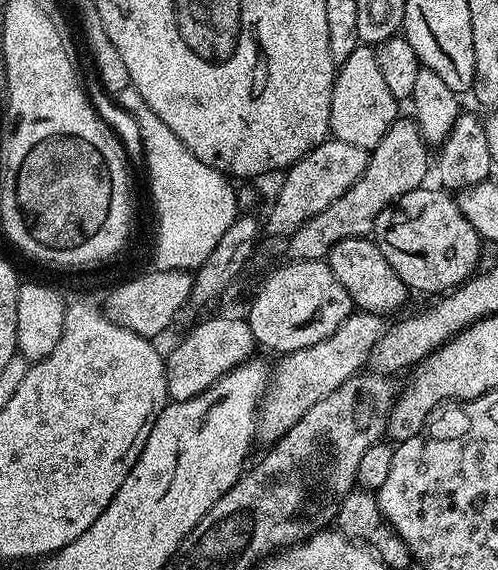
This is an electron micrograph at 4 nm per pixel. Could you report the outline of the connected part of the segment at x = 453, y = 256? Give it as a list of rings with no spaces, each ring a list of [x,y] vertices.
[[[414,188],[385,206],[385,210],[377,214],[373,239],[381,254],[385,254],[385,262],[397,270],[397,278],[401,278],[408,289],[446,294],[476,271],[481,238],[477,230],[469,226],[469,218],[461,214],[456,197],[435,188]]]

